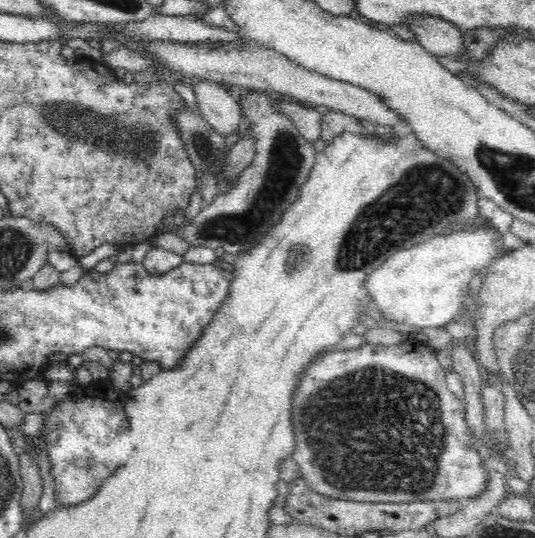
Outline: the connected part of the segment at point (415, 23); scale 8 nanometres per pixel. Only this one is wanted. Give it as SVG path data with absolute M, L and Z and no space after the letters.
M410 16L408 24L418 44L431 54L460 57L464 53L464 36L453 23L439 17Z

